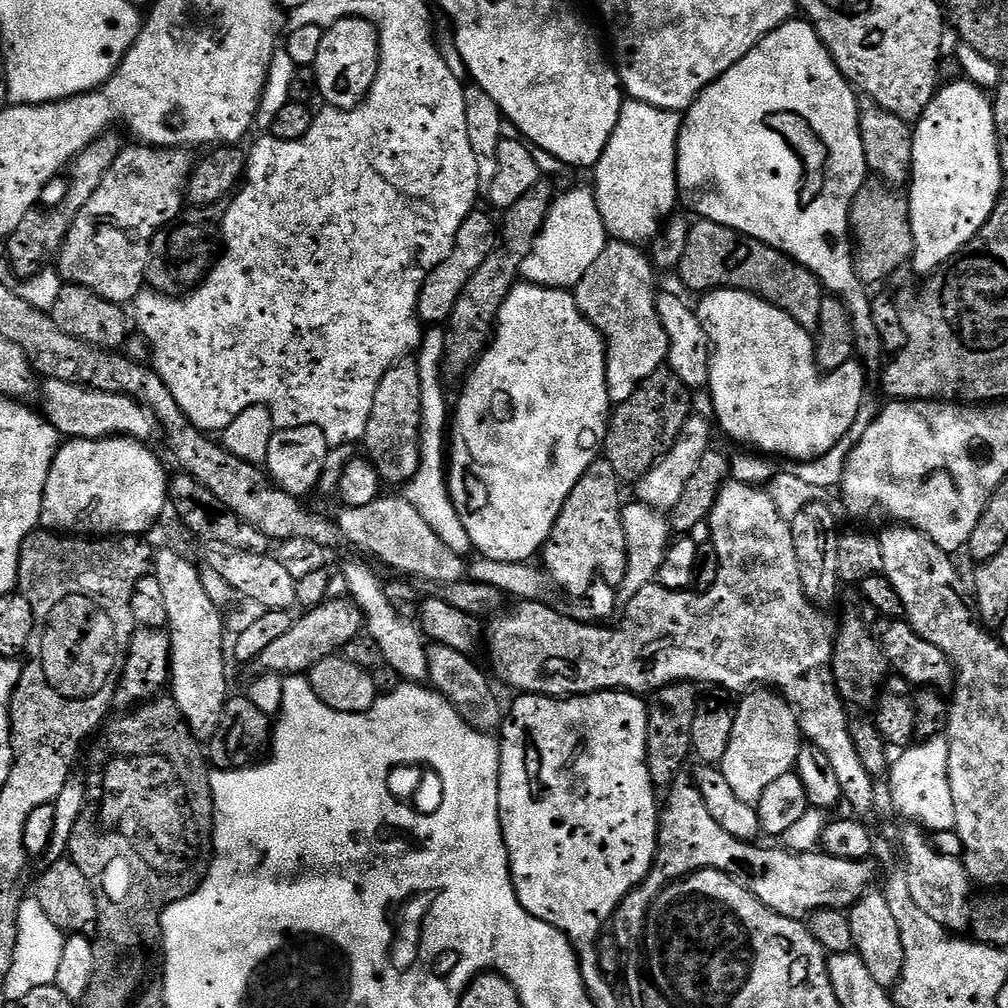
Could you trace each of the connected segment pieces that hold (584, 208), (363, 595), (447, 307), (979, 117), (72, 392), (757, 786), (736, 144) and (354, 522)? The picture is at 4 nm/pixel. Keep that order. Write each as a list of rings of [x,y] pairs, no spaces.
[[[591,187],[572,188],[564,193],[561,191],[553,200],[552,208],[532,243],[532,249],[524,256],[520,267],[521,277],[527,283],[543,288],[575,289],[609,242],[610,237],[598,210],[595,191]]]
[[[352,560],[344,568],[344,584],[348,587],[347,595],[362,610],[367,635],[372,636],[374,642],[378,642],[384,662],[394,670],[398,670],[401,681],[427,681],[429,645],[426,643],[426,637],[421,632],[419,623],[403,617],[390,606],[384,589],[385,581],[379,580],[368,565]]]
[[[472,211],[462,222],[462,226],[458,226],[458,234],[454,238],[454,246],[450,254],[446,254],[446,258],[442,258],[442,262],[438,262],[434,270],[430,270],[426,282],[422,282],[416,307],[421,325],[447,325],[450,314],[454,310],[454,302],[458,302],[458,294],[462,294],[462,286],[466,286],[466,282],[474,278],[474,270],[478,270],[478,266],[482,266],[482,262],[486,262],[486,258],[490,258],[490,254],[497,248],[497,221],[492,221],[486,213],[480,211]]]
[[[959,78],[939,89],[915,121],[912,133],[912,170],[906,188],[912,231],[910,268],[932,274],[944,267],[951,256],[956,256],[982,230],[990,218],[1001,188],[1005,187],[1006,170],[1000,164],[1000,147],[996,141],[996,123],[992,113],[993,101],[986,92],[965,78]]]
[[[61,379],[44,380],[40,388],[43,415],[56,431],[69,439],[98,440],[107,436],[125,435],[132,439],[147,441],[156,424],[147,409],[126,395],[106,394],[92,391]]]
[[[752,690],[736,705],[730,747],[718,767],[726,774],[726,783],[734,790],[734,795],[743,804],[755,806],[770,782],[795,769],[801,743],[800,718],[795,708],[775,690]]]
[[[793,18],[782,26],[778,26],[766,38],[762,38],[726,74],[719,78],[700,93],[700,97],[693,102],[688,109],[680,125],[680,137],[676,147],[676,187],[681,201],[684,200],[697,213],[697,217],[713,220],[727,228],[738,230],[758,242],[768,244],[772,248],[777,248],[779,252],[784,252],[787,256],[797,260],[806,270],[810,270],[820,279],[820,287],[825,293],[835,294],[840,303],[843,304],[848,312],[848,320],[852,323],[852,332],[856,335],[855,355],[862,361],[865,369],[879,369],[886,353],[882,346],[882,337],[878,334],[874,326],[874,314],[872,313],[873,297],[867,296],[861,290],[860,279],[856,276],[854,262],[852,261],[852,242],[850,239],[850,229],[848,227],[848,212],[852,209],[852,200],[858,194],[858,190],[869,179],[870,173],[866,154],[862,146],[860,137],[860,106],[857,93],[854,91],[848,79],[838,70],[838,66],[832,61],[832,55],[826,50],[826,46],[818,38],[818,34],[813,30],[812,25],[804,18]]]
[[[379,496],[367,506],[343,507],[336,521],[340,527],[343,539],[356,547],[376,556],[380,561],[402,574],[414,577],[420,576],[436,586],[453,584],[465,579],[467,563],[465,559],[455,554],[438,534],[431,530],[422,519],[422,514],[409,504],[402,496],[386,498]]]

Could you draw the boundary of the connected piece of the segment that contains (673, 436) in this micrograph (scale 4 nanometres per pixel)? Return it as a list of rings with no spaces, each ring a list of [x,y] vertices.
[[[666,366],[659,368],[626,398],[626,402],[611,409],[604,435],[603,459],[614,466],[614,474],[618,474],[621,482],[642,479],[672,449],[693,412],[693,393]]]

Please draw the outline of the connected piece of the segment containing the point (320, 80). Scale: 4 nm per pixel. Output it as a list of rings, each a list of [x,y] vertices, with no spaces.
[[[357,16],[333,19],[323,31],[324,37],[314,65],[319,95],[324,95],[328,103],[325,105],[333,109],[356,108],[368,97],[370,86],[374,86],[374,78],[380,69],[380,31],[375,24]]]

